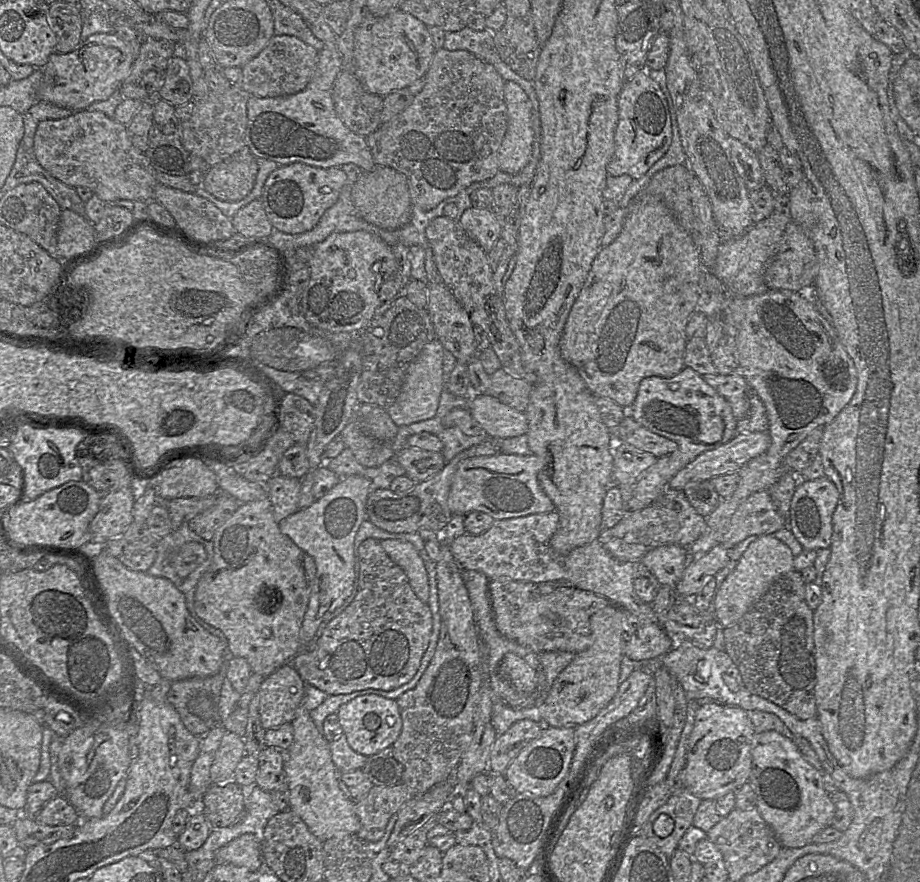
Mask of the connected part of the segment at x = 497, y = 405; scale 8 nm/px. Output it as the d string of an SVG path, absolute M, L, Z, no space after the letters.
M491 395L472 397L469 410L473 419L490 438L507 439L526 435L528 432L525 413L503 404Z

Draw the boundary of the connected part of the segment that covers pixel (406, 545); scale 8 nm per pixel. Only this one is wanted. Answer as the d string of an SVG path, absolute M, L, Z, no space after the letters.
M394 539L380 540L389 558L403 569L415 595L423 602L429 599L428 574L416 548L409 542Z

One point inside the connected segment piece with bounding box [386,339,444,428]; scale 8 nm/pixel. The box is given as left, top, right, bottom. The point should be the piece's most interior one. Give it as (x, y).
(419, 398)

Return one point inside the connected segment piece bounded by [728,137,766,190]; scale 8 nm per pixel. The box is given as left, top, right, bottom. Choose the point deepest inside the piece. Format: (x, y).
(745, 160)

